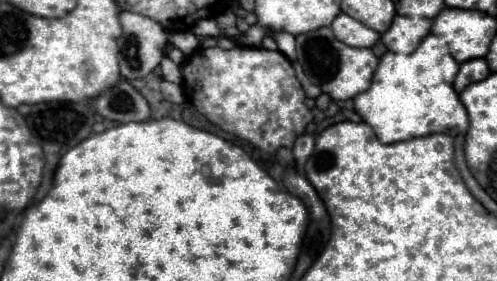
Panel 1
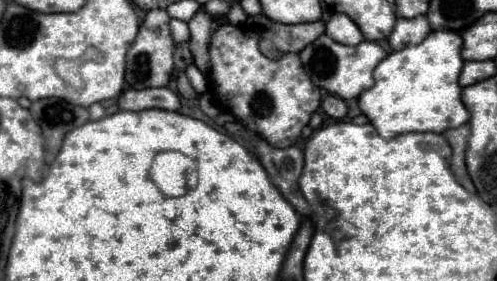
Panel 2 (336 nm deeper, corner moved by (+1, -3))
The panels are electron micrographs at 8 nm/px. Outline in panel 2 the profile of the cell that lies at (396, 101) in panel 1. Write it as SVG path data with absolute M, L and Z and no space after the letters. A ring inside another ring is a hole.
M431 31L419 45L393 51L375 67L375 85L361 93L359 109L383 139L409 131L443 133L469 121L459 87L459 73L463 69L461 45L463 39L455 31Z

